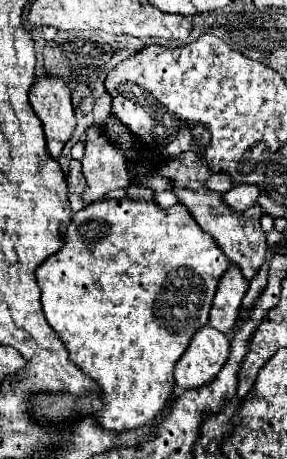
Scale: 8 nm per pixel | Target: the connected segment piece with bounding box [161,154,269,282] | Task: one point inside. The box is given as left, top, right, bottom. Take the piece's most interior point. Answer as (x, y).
(239, 235)

